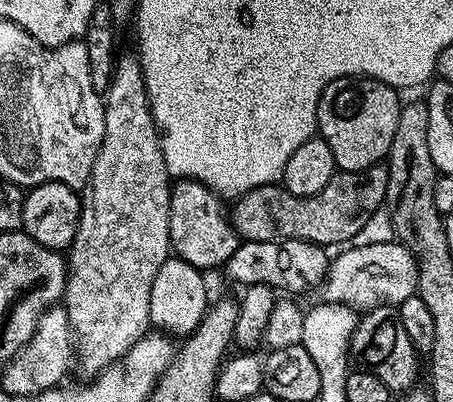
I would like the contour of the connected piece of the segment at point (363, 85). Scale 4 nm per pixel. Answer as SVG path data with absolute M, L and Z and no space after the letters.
M339 77L327 85L316 108L316 127L330 151L334 151L337 170L362 171L387 158L390 143L394 143L394 127L398 127L400 97L391 85L373 77Z

